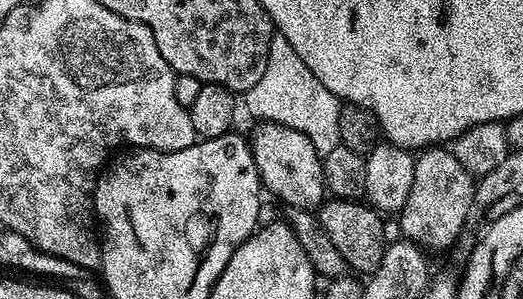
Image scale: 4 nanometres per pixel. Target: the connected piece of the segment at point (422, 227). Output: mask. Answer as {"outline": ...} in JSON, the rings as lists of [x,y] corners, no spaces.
{"outline":[[[430,147],[418,152],[414,163],[414,183],[411,184],[406,205],[399,212],[400,236],[426,251],[445,249],[453,240],[454,244],[466,228],[474,186],[475,177],[459,163],[452,148]]]}

